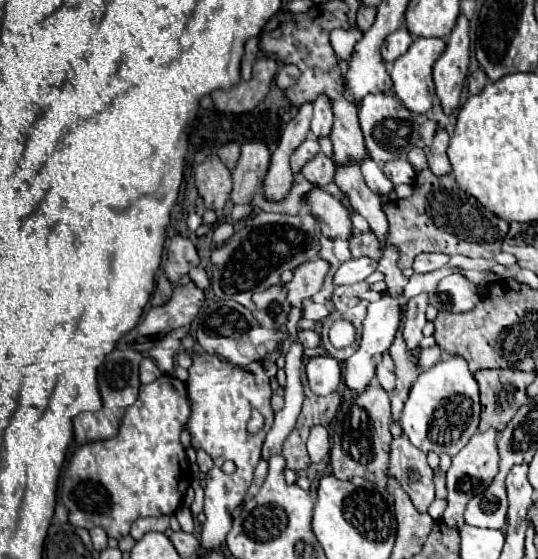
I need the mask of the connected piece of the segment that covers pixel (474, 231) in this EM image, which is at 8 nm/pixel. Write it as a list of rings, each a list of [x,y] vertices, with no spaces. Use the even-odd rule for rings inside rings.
[[[429,169],[417,173],[417,181],[415,181],[411,197],[399,199],[399,201],[389,201],[383,205],[383,209],[389,217],[389,241],[393,245],[397,245],[401,251],[401,259],[399,259],[401,269],[411,267],[415,255],[419,255],[419,253],[445,253],[445,255],[459,253],[465,257],[493,259],[501,251],[501,243],[509,231],[509,225],[503,219],[499,219],[497,215],[493,215],[491,211],[487,211],[485,207],[481,207],[475,197],[469,197],[469,195],[463,197],[463,191],[457,187],[453,175],[435,177]]]

